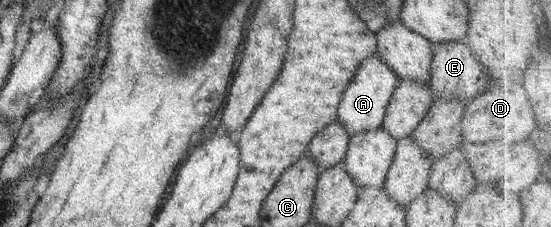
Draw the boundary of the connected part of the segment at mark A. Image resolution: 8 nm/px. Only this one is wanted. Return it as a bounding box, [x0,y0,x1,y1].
[337,53,400,136]

